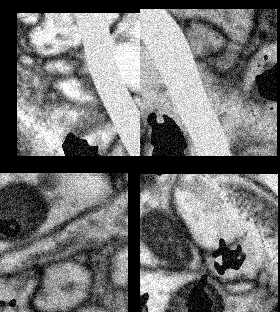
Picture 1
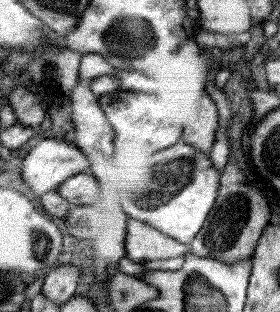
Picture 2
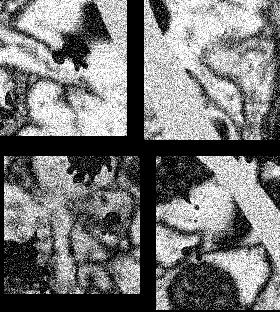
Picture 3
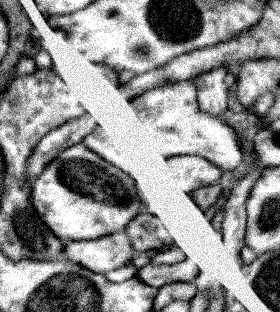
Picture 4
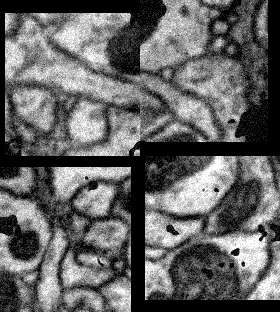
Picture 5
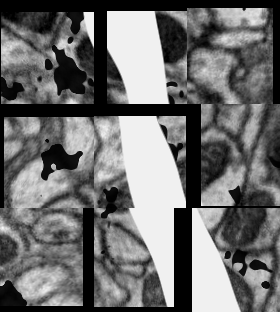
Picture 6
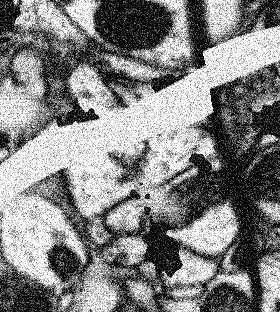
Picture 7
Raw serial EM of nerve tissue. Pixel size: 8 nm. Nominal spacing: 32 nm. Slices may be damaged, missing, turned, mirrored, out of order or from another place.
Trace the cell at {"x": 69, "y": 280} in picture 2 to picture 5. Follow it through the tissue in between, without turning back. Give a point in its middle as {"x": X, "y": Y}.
{"x": 73, "y": 275}

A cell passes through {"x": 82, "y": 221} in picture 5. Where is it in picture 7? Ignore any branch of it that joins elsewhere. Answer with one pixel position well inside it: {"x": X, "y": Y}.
{"x": 101, "y": 237}

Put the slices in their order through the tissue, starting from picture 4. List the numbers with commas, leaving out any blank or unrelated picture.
4, 5, 3, 1, 7, 6, 2

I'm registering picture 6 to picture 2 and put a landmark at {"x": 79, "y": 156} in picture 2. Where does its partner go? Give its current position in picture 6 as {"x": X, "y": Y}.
{"x": 62, "y": 177}

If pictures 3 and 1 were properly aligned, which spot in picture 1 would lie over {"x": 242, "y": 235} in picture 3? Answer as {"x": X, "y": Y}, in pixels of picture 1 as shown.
{"x": 162, "y": 253}

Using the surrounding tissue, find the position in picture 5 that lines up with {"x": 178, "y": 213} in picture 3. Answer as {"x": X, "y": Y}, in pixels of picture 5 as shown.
{"x": 173, "y": 202}

